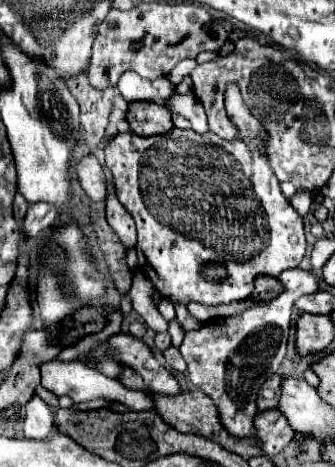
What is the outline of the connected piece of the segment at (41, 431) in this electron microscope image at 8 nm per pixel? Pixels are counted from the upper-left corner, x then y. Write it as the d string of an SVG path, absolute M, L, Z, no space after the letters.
M37 394L27 402L27 416L23 430L27 438L47 438L53 432L51 410Z

